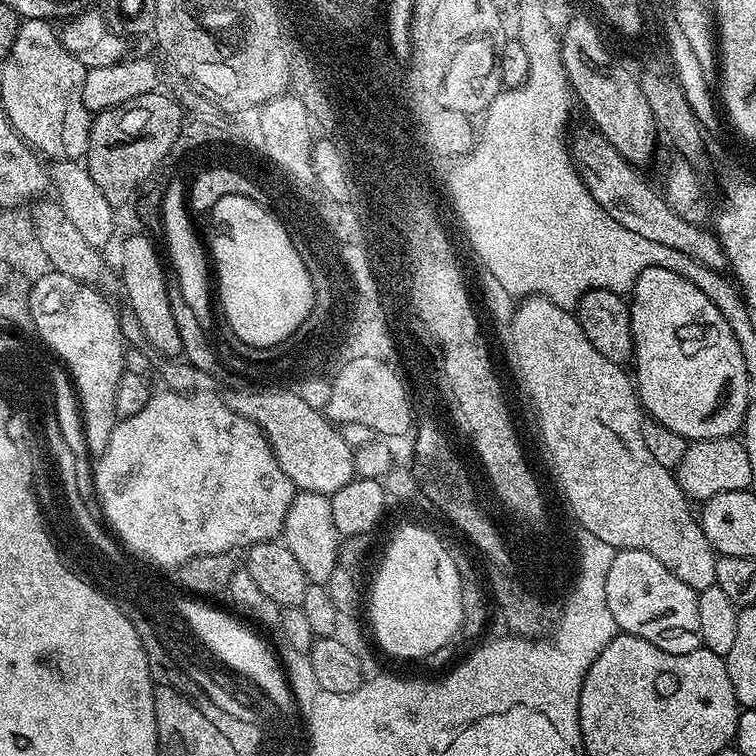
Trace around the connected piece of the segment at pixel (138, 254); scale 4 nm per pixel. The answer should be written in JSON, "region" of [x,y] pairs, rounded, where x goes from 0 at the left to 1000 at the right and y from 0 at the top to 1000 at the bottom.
{"region":[[[196,310],[184,311],[172,313],[159,333],[159,370],[164,374],[164,392],[169,396],[167,402],[183,418],[197,447],[198,460],[218,472],[233,474],[242,467],[243,460],[220,389],[220,354],[212,351],[212,339],[201,324],[202,313]]]}

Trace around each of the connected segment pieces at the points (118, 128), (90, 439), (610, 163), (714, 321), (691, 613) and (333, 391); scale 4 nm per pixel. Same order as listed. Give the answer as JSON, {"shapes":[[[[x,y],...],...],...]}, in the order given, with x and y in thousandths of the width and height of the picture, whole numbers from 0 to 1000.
{"shapes":[[[[216,120],[194,122],[172,135],[167,135],[155,143],[147,143],[139,148],[128,148],[120,155],[122,165],[118,172],[118,196],[114,205],[114,221],[119,235],[124,235],[130,251],[140,257],[140,262],[149,272],[159,272],[176,263],[185,251],[185,243],[204,230],[206,222],[213,221],[226,204],[226,196],[231,193],[237,183],[241,163],[241,143],[237,136],[228,134],[225,128],[216,127]]],[[[63,360],[41,380],[38,410],[41,427],[48,427],[48,439],[65,455],[73,475],[95,499],[95,511],[101,515],[101,528],[106,537],[106,556],[111,560],[111,578],[118,604],[130,606],[146,590],[146,574],[151,574],[156,552],[151,542],[151,526],[156,522],[156,505],[167,491],[164,464],[167,456],[157,435],[155,409],[148,409],[136,392],[120,376],[110,376],[81,360]]],[[[782,167],[767,169],[754,180],[754,200],[762,226],[772,237],[772,245],[780,257],[817,299],[828,299],[828,304],[839,304],[839,310],[849,310],[849,315],[860,315],[860,320],[876,320],[876,325],[892,325],[892,331],[902,331],[902,336],[913,336],[929,352],[939,352],[948,357],[960,349],[958,328],[946,306],[937,307],[930,295],[909,291],[884,271],[872,253],[857,245],[843,218],[835,217],[802,181]]],[[[876,352],[852,354],[849,362],[844,362],[841,377],[833,388],[833,406],[836,409],[839,483],[841,481],[839,507],[841,521],[847,526],[848,541],[857,542],[861,534],[878,534],[882,532],[884,524],[889,524],[889,556],[885,554],[882,562],[886,569],[892,569],[892,574],[902,574],[913,585],[974,577],[984,565],[984,550],[988,548],[992,530],[992,521],[989,521],[992,504],[987,489],[987,474],[981,471],[981,458],[976,452],[976,447],[971,444],[971,437],[966,437],[966,426],[960,426],[960,421],[955,421],[955,410],[950,410],[950,405],[944,405],[944,399],[939,399],[939,394],[934,394],[934,389],[929,389],[929,384],[923,384],[923,378],[918,378],[918,373],[913,373],[907,368],[902,368],[902,362],[892,362],[892,357],[881,357]]],[[[854,728],[816,729],[812,743],[807,743],[807,759],[802,759],[802,802],[807,802],[807,812],[812,812],[815,829],[824,840],[854,844],[854,849],[886,865],[913,865],[913,860],[927,856],[923,784],[902,765],[892,765]]],[[[474,475],[471,480],[462,481],[451,492],[450,501],[443,503],[434,515],[437,526],[431,526],[426,544],[446,563],[489,563],[492,573],[503,579],[529,577],[540,565],[540,570],[546,565],[546,530],[530,519],[524,499],[497,476]]]]}

